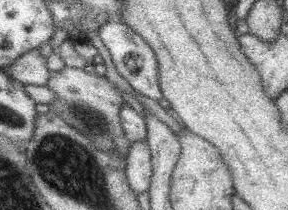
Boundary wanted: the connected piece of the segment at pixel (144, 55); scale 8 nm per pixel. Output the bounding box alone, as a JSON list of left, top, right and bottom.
[98,20,163,101]

